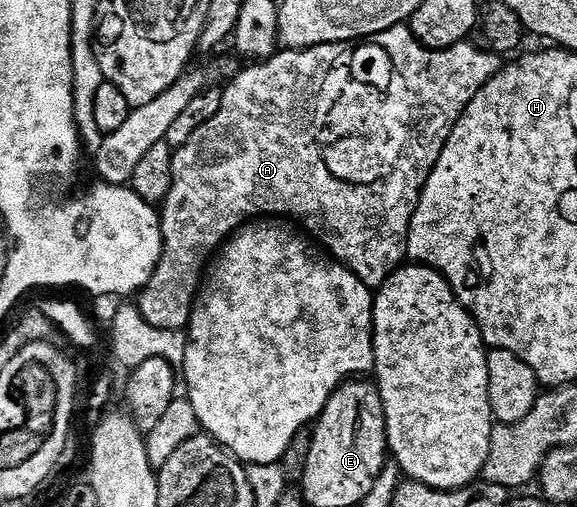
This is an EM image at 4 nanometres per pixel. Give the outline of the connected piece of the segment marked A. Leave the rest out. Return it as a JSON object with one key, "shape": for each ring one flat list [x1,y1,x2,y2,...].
{"shape":[[368,38,351,43,323,43,317,47,303,49,280,49,272,58,253,62,245,71,238,72,233,77,232,84,223,88,222,103,218,113,202,124,185,144,175,148,172,152,172,188,159,208,160,232,164,248,150,281,138,292,138,300,140,299,138,308,142,318,158,329,184,331,192,316,192,304,196,302,196,293,200,289,201,278,214,252,233,231,237,231,239,227,257,217,287,217,295,221,327,254,337,259,342,265,346,265,369,289,381,287,389,275,401,266,405,258,412,210,416,208,416,203,420,200,420,191,426,185,442,153,452,124,468,108,473,94,492,80,502,66,501,56,493,55,491,51,484,51,472,41,447,47,444,51,432,51,429,47,423,47,421,51,414,49,410,55,414,59,412,63,414,71,418,69,414,75,422,77,422,85,426,87,420,91,422,95,420,105,424,105,420,107,420,111,418,107,416,111,414,107,410,109,408,107,410,103,406,103,406,97,412,91,408,91,408,81,402,79,398,73,398,61,394,59,394,53,392,51,384,53,382,49,376,49]]}

